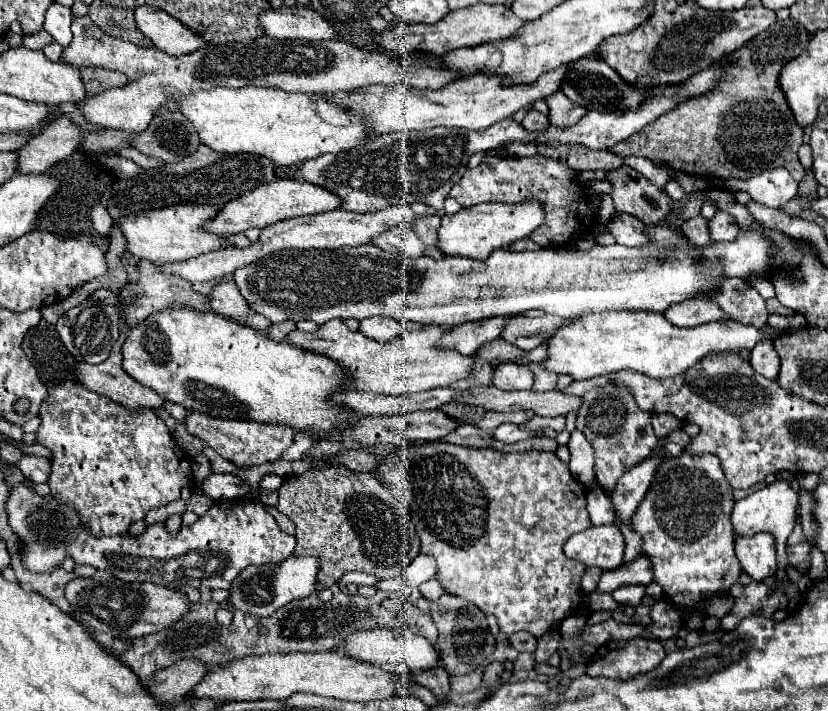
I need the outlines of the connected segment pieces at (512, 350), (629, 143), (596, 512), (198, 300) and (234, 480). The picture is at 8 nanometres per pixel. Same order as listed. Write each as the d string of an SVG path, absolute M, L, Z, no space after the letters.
M496 337L494 341L484 343L476 353L478 353L478 357L482 357L482 359L502 359L504 363L506 363L506 361L512 361L512 359L518 357L518 355L524 355L524 351L516 349L512 343L504 341L502 337Z
M776 21L730 55L726 77L720 79L712 93L664 113L632 137L616 143L612 151L622 157L648 157L656 165L662 163L696 177L748 179L764 169L784 167L796 181L802 181L804 167L796 151L802 145L804 131L796 125L792 111L788 111L778 87L778 73L784 61L802 53L808 41L810 33L798 21Z
M594 489L586 497L586 509L590 515L592 525L610 525L614 523L614 509L612 501L602 489Z
M140 261L138 263L138 281L128 281L120 293L118 293L118 307L122 311L122 319L128 327L134 327L142 323L148 315L158 313L168 307L192 307L196 311L210 311L210 297L202 295L192 289L190 281L184 281L178 275L164 275L158 265L152 261Z
M210 473L202 481L202 491L214 499L234 499L234 497L246 497L250 493L250 487L242 485L236 475L222 475L222 473Z

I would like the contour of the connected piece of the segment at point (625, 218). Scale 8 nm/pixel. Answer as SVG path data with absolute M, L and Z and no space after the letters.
M614 215L614 221L610 221L608 231L616 237L616 243L628 245L628 247L640 247L648 243L648 231L646 225L640 223L632 215Z

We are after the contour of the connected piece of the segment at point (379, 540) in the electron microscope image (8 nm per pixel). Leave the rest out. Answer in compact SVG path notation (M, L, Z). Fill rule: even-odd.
M342 465L322 471L306 471L302 475L286 477L278 493L280 499L276 509L296 525L294 555L316 557L320 561L318 583L324 587L336 585L336 581L348 571L364 571L380 579L392 579L400 575L420 553L420 537L412 525L408 507L400 503L372 473L356 473Z

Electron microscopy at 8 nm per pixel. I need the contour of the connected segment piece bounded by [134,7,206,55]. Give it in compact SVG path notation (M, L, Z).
M138 7L136 11L136 25L138 29L152 39L152 43L168 53L168 55L184 55L192 53L206 45L206 41L188 29L180 19L168 15L156 7Z

